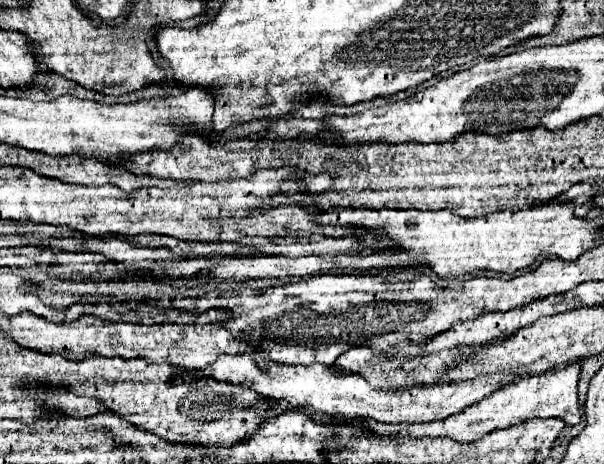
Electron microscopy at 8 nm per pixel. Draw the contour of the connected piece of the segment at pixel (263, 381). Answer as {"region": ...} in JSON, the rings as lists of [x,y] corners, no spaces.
{"region":[[[249,354],[241,356],[219,356],[215,364],[193,370],[193,372],[181,372],[171,382],[191,382],[199,378],[213,378],[217,382],[229,382],[229,384],[241,384],[251,390],[255,390],[259,396],[265,398],[277,398],[287,400],[291,406],[311,406],[315,410],[327,412],[327,414],[339,414],[347,420],[353,418],[373,418],[377,422],[385,424],[421,424],[421,422],[433,422],[433,420],[445,420],[447,416],[453,416],[461,412],[463,408],[483,400],[483,396],[489,396],[491,392],[503,388],[505,384],[513,382],[515,376],[507,376],[507,372],[497,372],[491,376],[479,376],[471,382],[459,382],[459,384],[443,384],[443,388],[431,388],[419,386],[419,388],[407,388],[407,392],[375,392],[363,380],[361,376],[339,376],[339,372],[331,372],[329,366],[323,364],[311,364],[311,366],[289,366],[289,364],[277,364],[267,362],[265,366],[259,366]]]}

